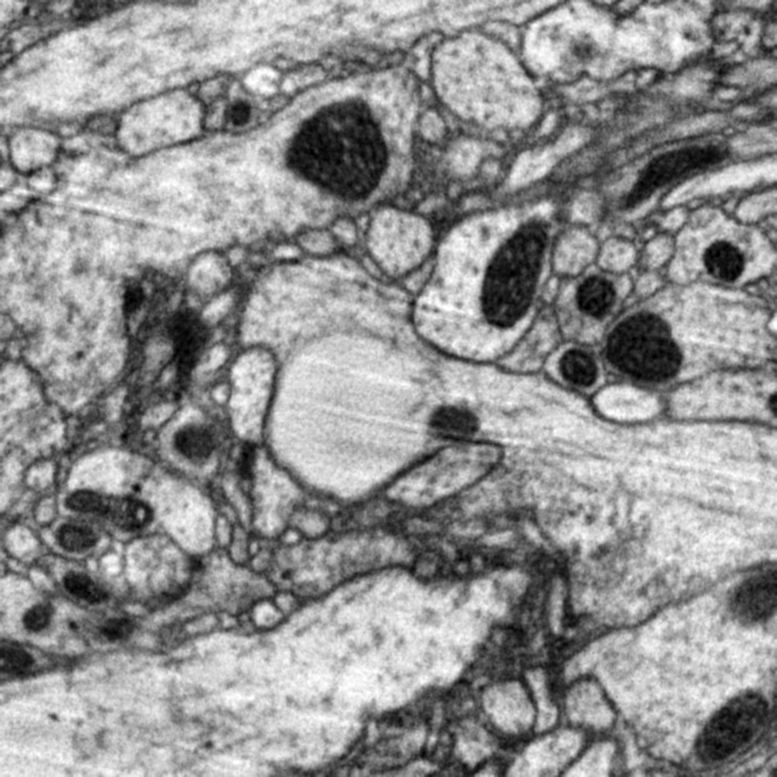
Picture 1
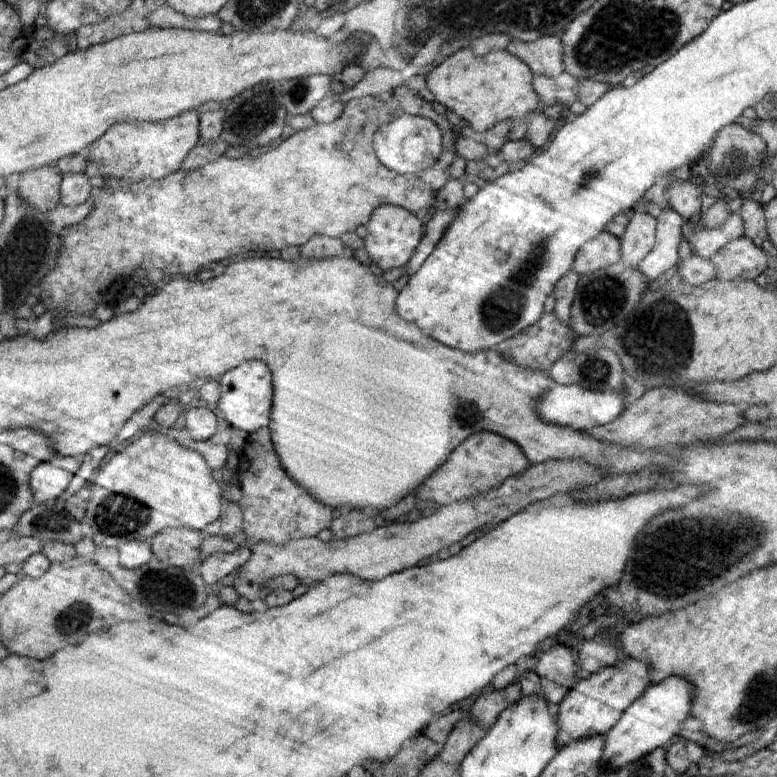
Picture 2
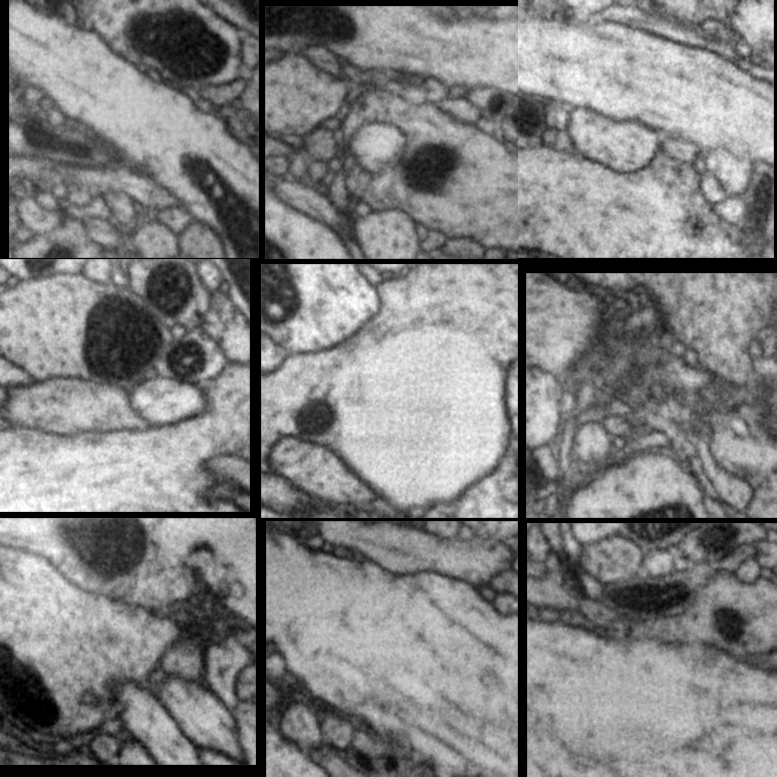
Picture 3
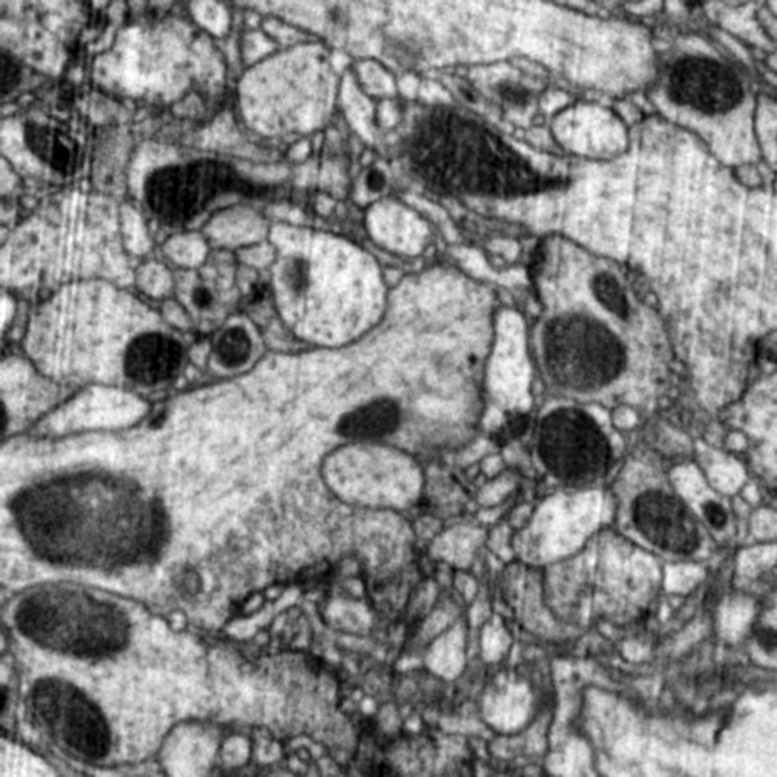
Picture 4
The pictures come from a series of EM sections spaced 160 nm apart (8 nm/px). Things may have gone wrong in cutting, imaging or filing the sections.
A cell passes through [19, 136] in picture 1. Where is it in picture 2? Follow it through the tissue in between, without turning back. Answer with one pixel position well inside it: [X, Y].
[44, 188]

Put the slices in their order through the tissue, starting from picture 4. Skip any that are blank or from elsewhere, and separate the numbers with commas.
4, 1, 3, 2

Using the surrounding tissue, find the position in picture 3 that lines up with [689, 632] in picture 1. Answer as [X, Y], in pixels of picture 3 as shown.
[89, 612]

